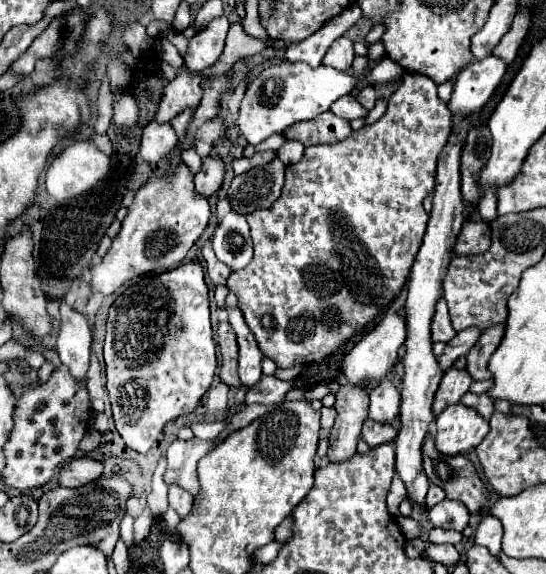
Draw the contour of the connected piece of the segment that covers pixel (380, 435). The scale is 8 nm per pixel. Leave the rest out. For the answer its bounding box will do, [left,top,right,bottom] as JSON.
[361,419,397,447]

